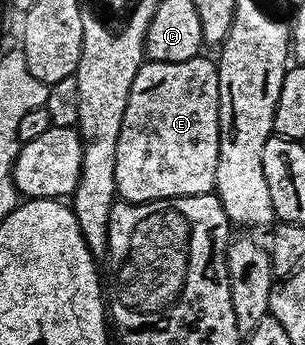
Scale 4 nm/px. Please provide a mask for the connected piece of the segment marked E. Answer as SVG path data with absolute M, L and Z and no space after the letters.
M205 55L180 63L143 60L132 79L116 143L114 183L123 202L135 205L214 192L218 158L218 67Z

